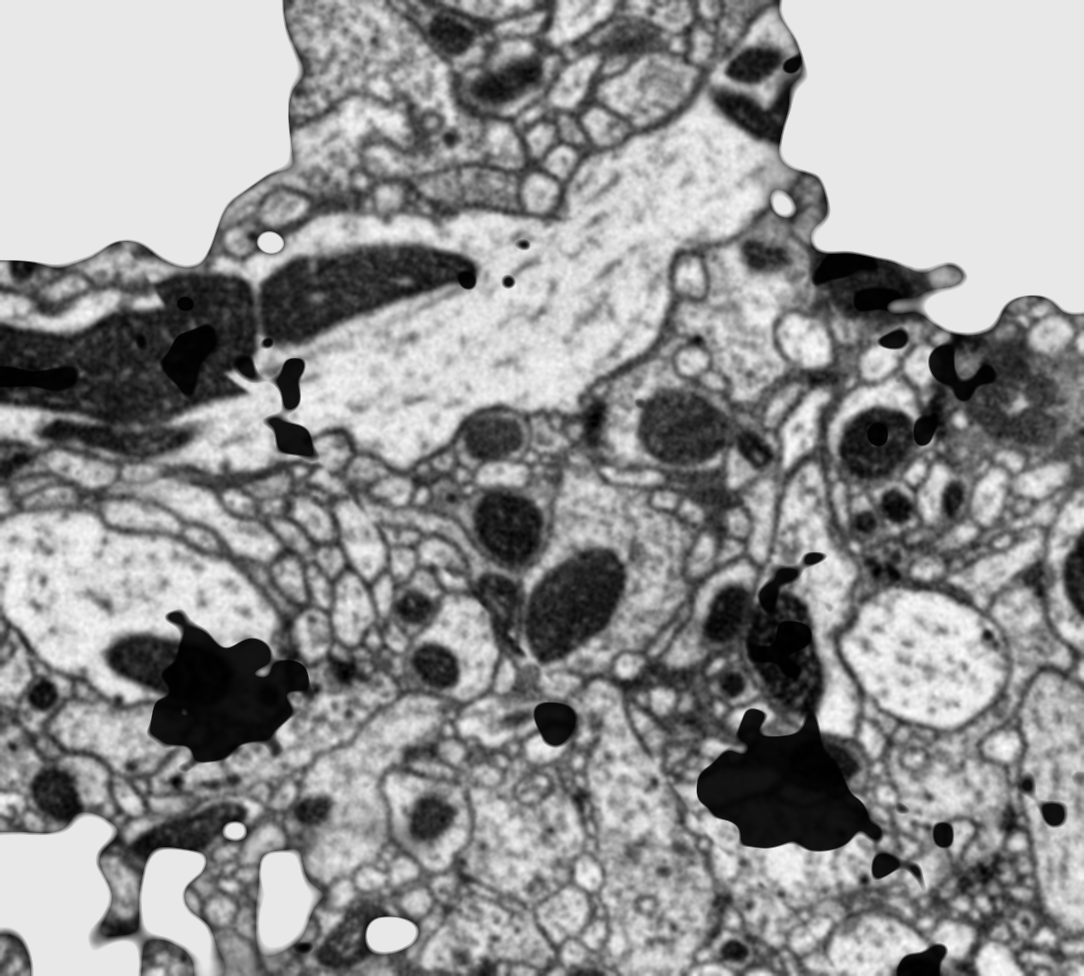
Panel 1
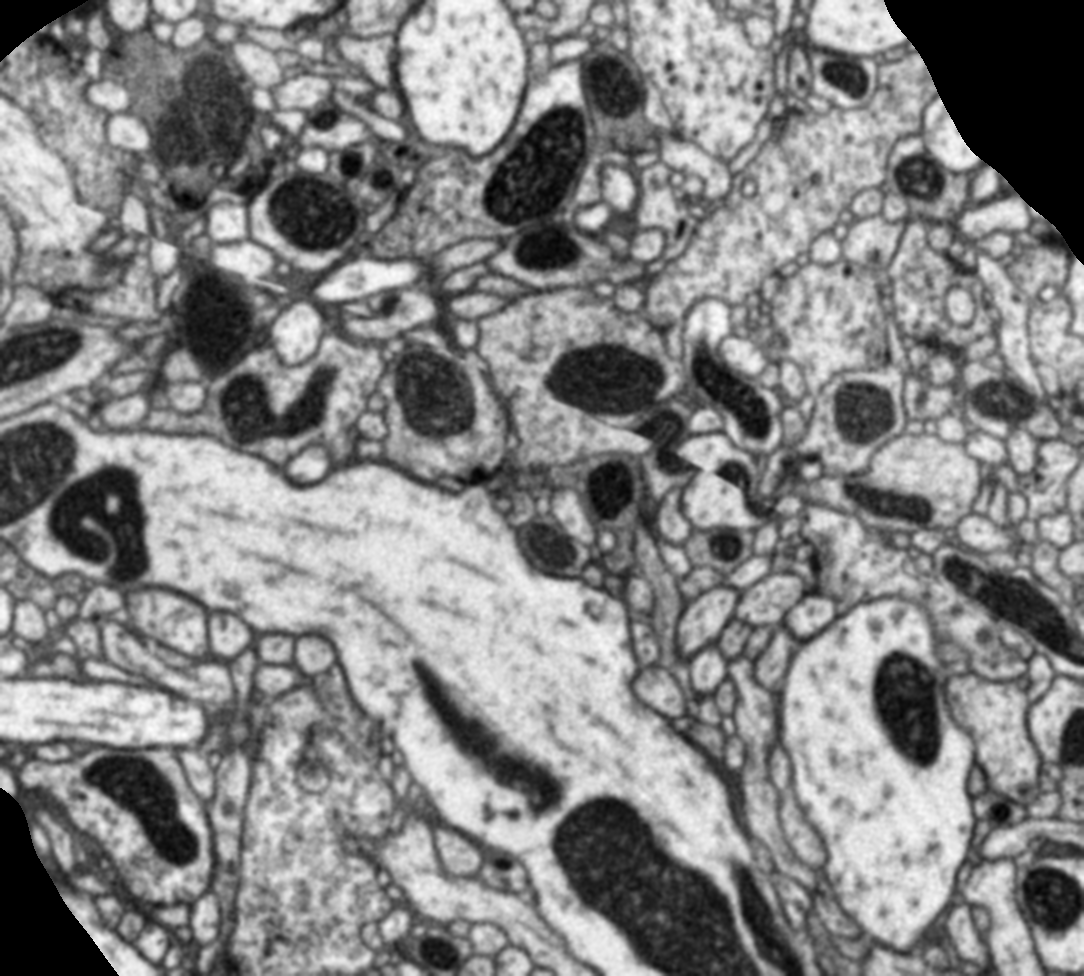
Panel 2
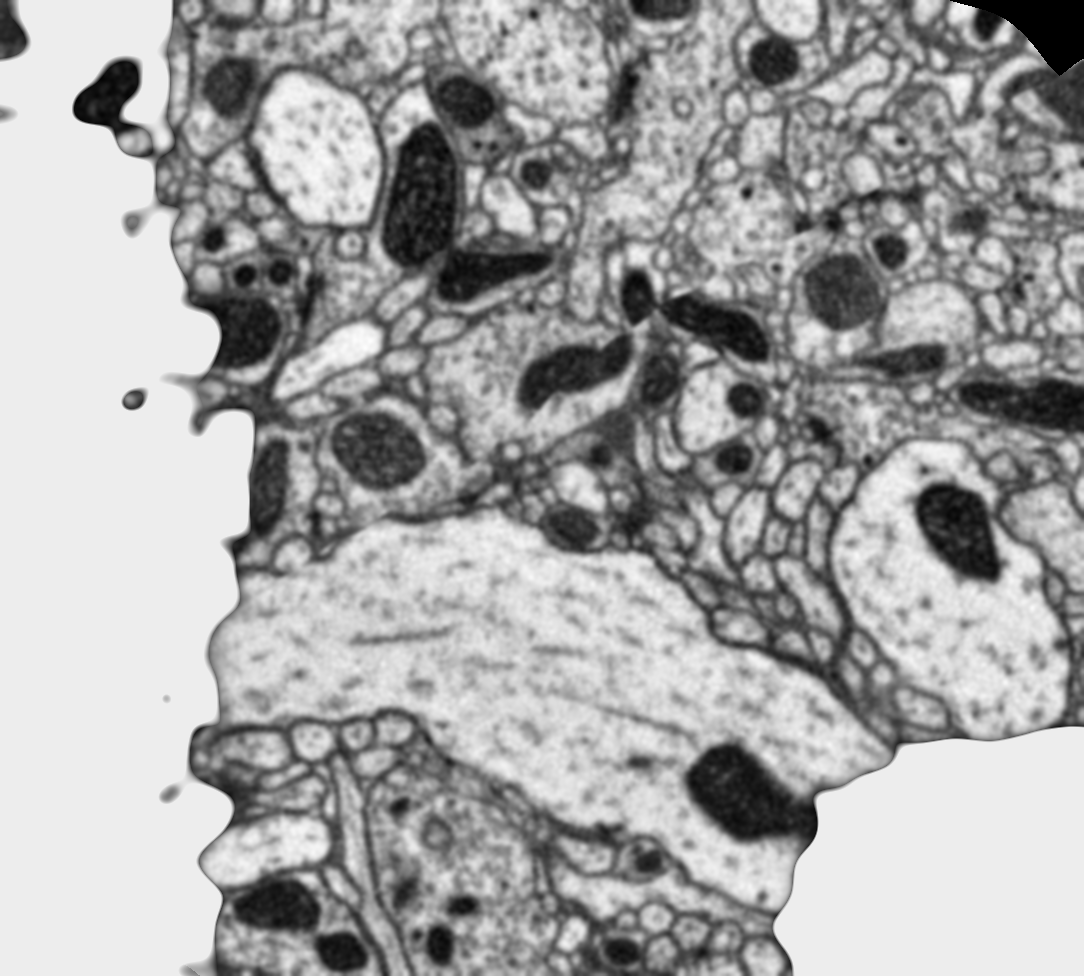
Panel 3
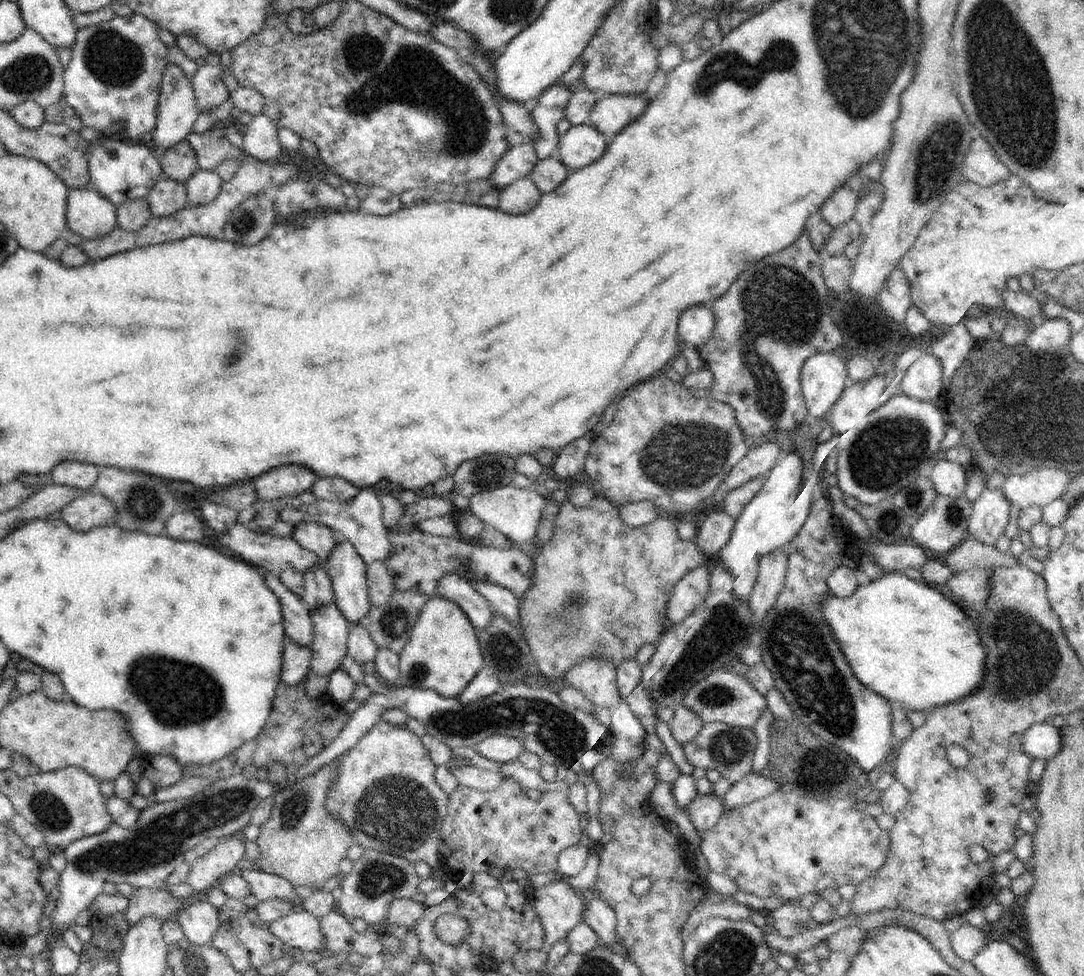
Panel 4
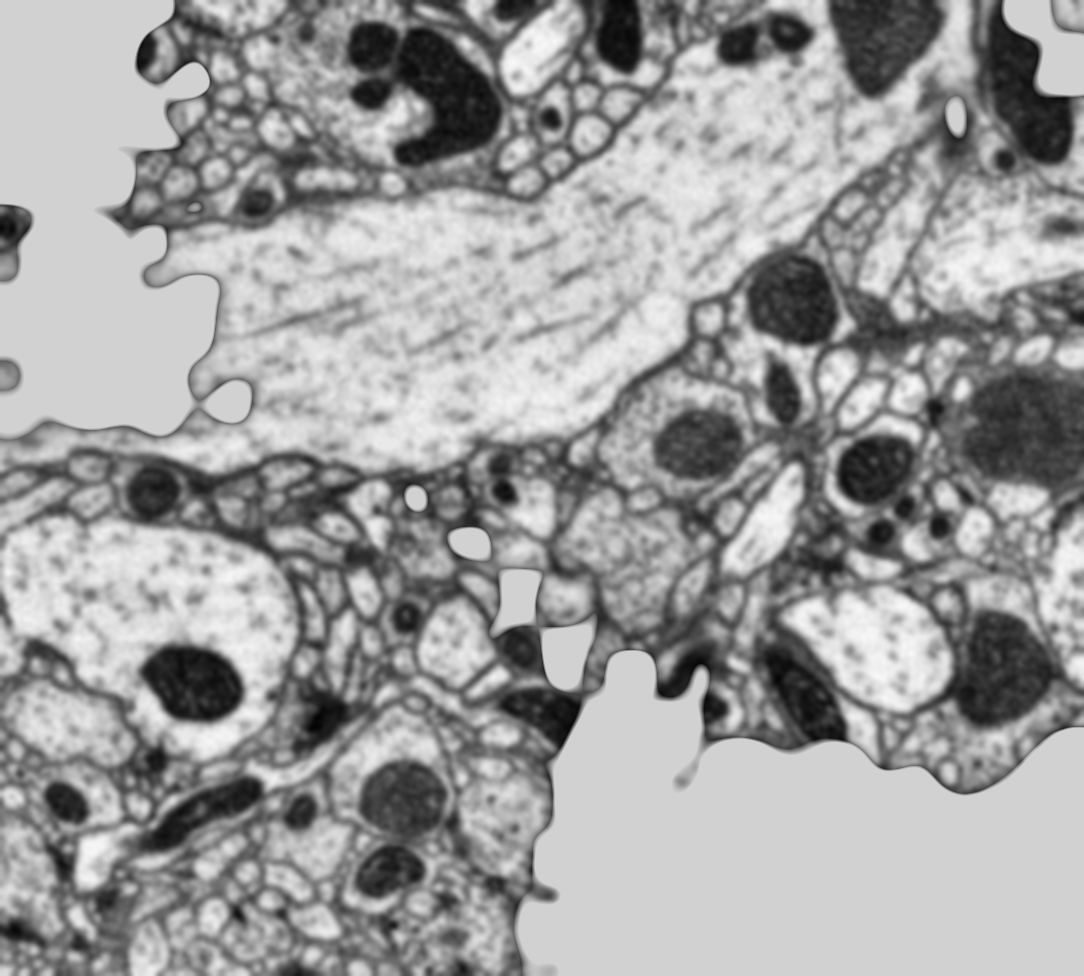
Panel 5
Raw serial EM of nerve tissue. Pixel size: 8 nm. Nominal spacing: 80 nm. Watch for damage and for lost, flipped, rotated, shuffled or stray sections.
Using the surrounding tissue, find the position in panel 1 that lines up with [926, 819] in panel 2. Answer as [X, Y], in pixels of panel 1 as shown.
[78, 627]

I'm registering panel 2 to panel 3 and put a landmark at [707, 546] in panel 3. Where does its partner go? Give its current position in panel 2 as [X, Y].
[672, 614]

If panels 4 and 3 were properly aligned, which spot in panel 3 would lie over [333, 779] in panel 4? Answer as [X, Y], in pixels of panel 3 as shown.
[876, 358]

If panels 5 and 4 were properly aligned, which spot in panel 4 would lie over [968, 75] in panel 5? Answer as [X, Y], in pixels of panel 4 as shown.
[957, 86]

